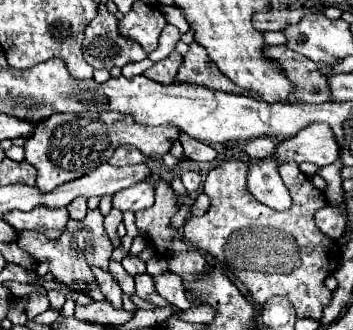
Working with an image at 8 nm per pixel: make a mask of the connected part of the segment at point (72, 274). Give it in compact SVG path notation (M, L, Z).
M88 210L86 218L76 222L76 220L68 220L62 236L58 240L46 240L44 236L40 236L38 232L32 232L32 230L22 230L18 234L18 240L16 244L26 252L30 254L36 264L44 262L50 266L50 274L58 280L58 282L64 282L64 284L74 284L74 282L84 282L84 284L96 284L96 278L90 270L90 266L100 266L102 270L108 270L108 262L110 262L110 256L114 252L114 246L110 242L110 238L106 236L104 232L104 226L102 226L102 214L98 210Z

